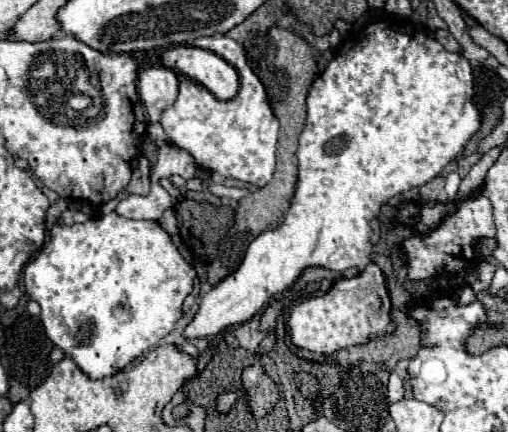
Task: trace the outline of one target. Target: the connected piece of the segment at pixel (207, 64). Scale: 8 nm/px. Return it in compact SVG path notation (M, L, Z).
M171 45L161 49L157 55L155 61L159 65L187 75L219 99L233 99L237 95L237 71L225 59L219 59L219 55L191 45Z

